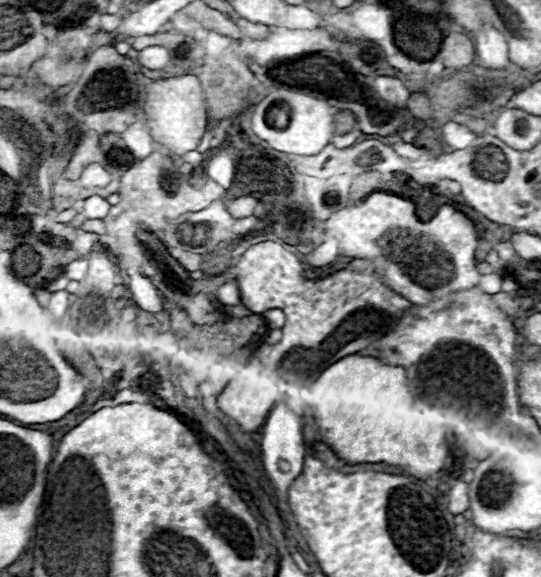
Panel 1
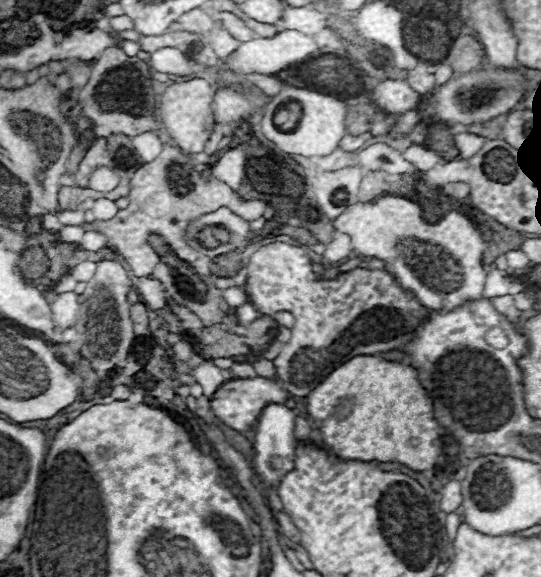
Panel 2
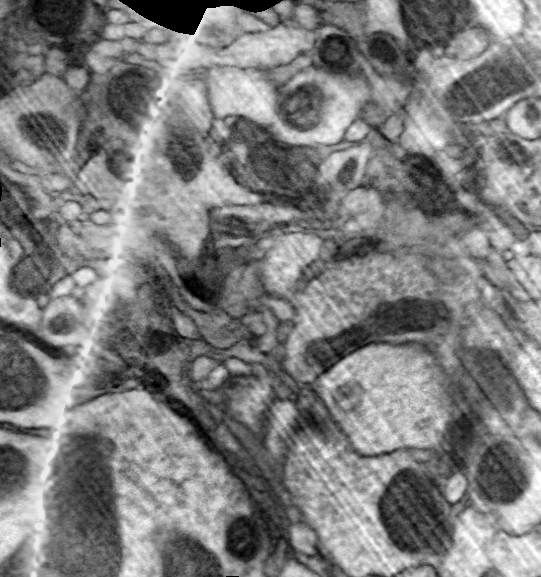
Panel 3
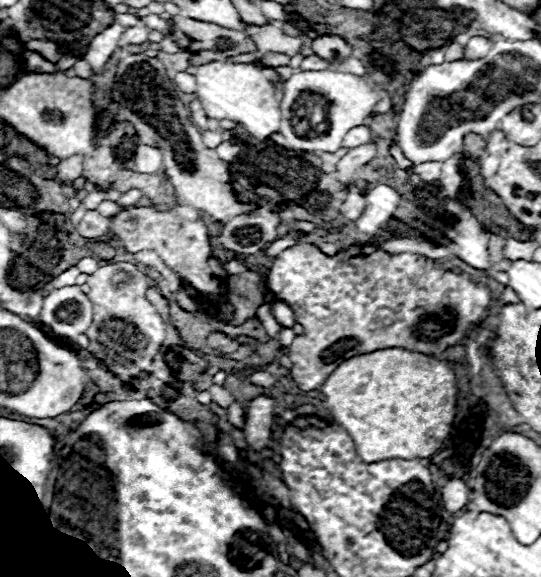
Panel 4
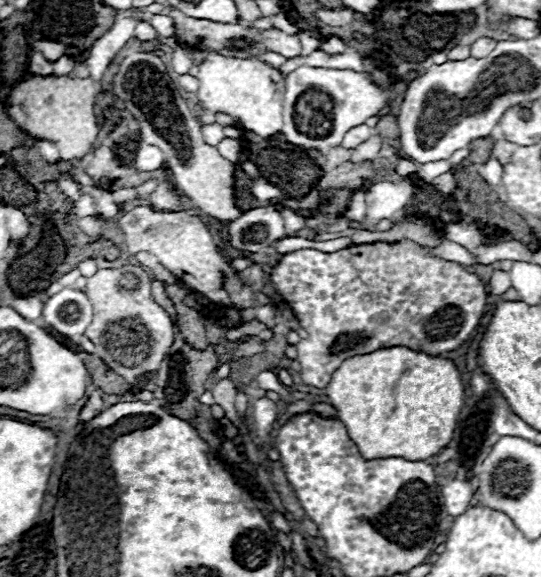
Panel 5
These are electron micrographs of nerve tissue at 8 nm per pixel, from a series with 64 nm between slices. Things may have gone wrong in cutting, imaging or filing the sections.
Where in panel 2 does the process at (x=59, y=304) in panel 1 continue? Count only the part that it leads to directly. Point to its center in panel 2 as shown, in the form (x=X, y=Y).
(x=65, y=311)

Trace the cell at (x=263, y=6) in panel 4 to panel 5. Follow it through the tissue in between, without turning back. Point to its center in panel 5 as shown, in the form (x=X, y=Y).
(x=268, y=7)

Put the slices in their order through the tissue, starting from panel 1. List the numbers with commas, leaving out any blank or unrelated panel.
1, 2, 3, 4, 5

